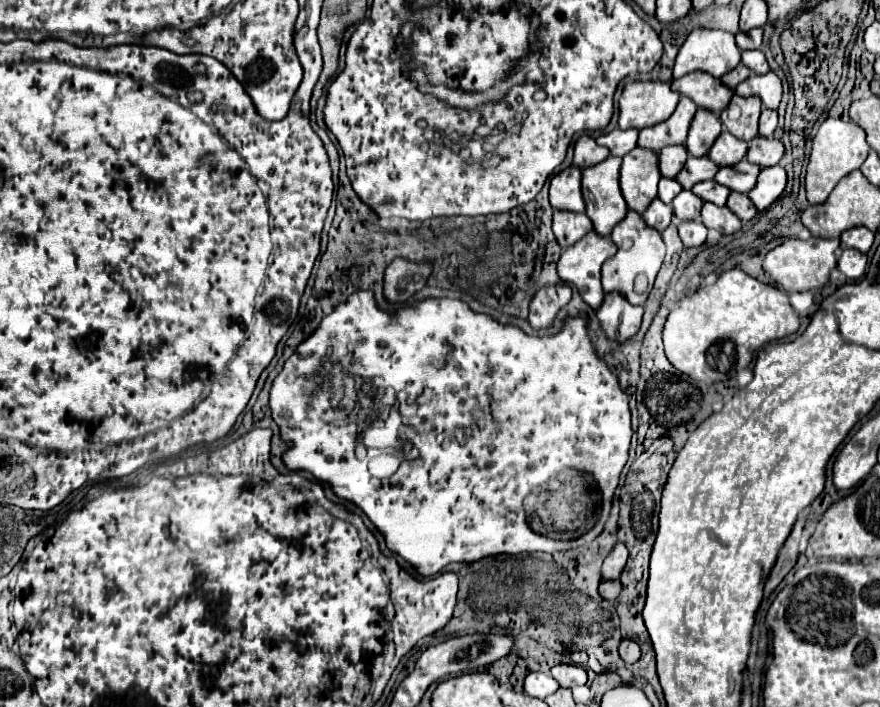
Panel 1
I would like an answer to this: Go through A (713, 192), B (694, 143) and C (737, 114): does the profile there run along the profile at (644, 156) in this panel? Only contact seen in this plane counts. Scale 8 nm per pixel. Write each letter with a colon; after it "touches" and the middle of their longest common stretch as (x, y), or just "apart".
A: apart
B: apart
C: apart

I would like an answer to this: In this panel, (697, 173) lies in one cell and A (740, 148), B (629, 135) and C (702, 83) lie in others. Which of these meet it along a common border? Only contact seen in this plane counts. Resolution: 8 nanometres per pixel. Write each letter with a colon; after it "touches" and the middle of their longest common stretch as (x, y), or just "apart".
A: touches (713, 160)
B: apart
C: apart

